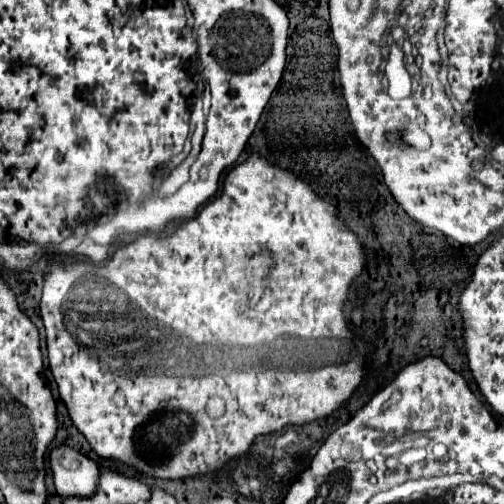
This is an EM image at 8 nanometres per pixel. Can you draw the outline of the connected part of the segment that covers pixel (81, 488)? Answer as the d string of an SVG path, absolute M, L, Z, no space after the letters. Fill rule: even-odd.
M59 446L59 448L51 450L51 470L53 470L57 494L63 496L63 498L71 498L71 496L89 498L89 496L93 496L97 492L97 482L101 480L99 466L93 460L89 460L87 456L75 452L69 446Z

